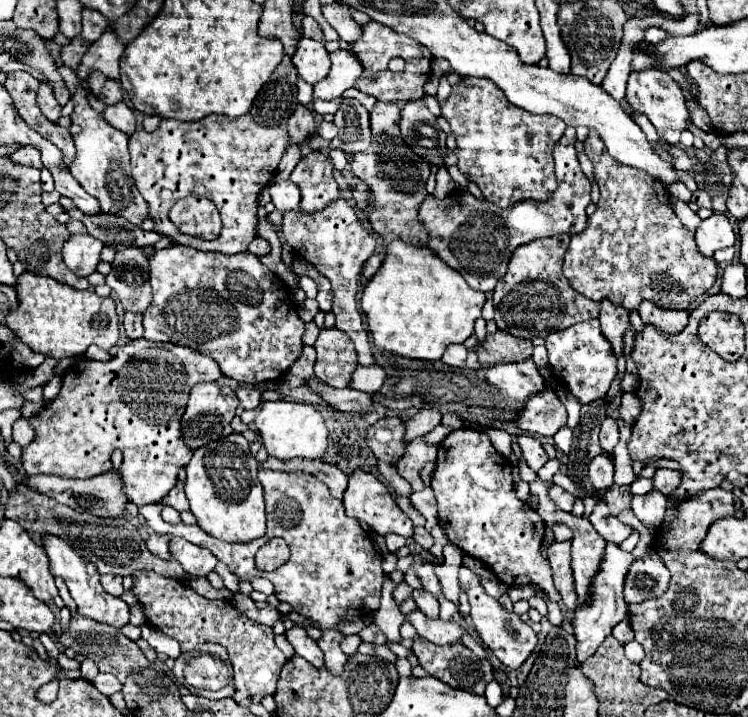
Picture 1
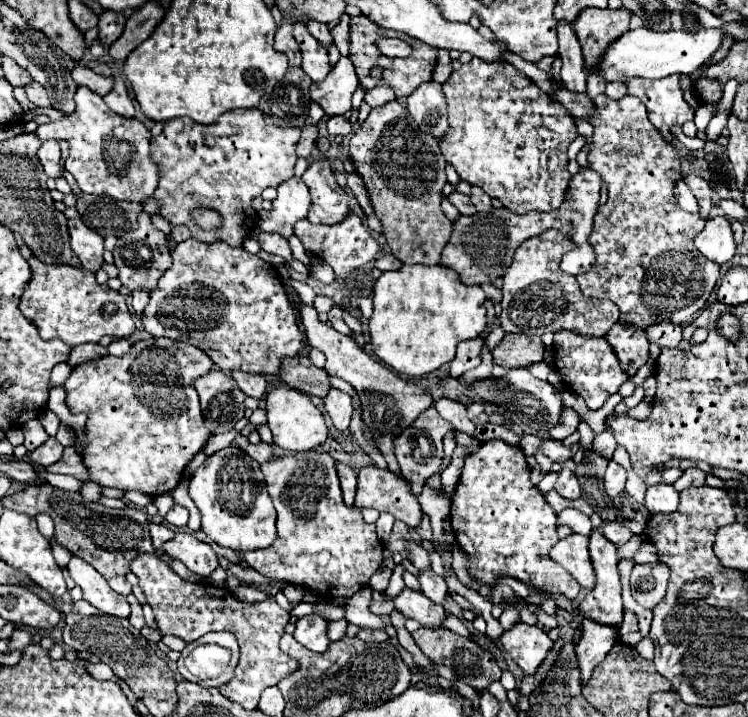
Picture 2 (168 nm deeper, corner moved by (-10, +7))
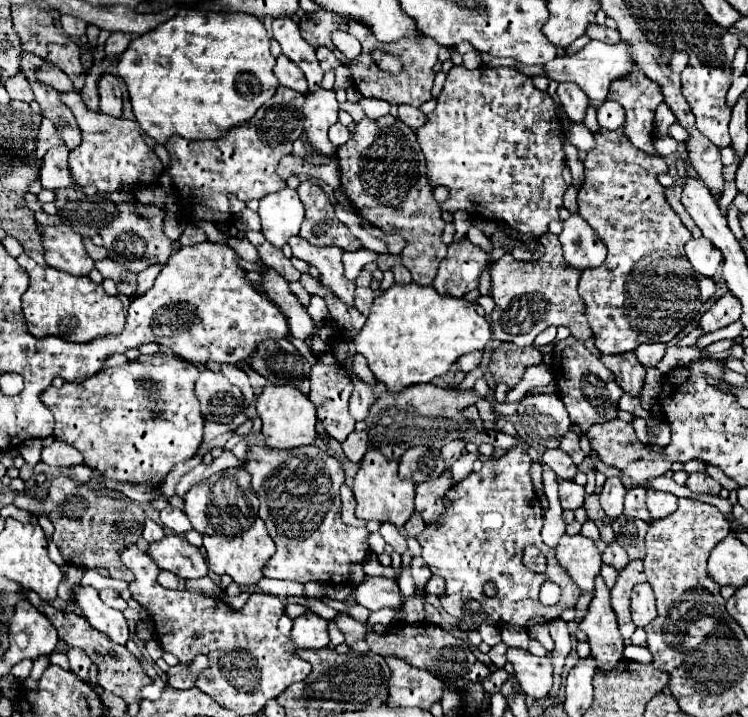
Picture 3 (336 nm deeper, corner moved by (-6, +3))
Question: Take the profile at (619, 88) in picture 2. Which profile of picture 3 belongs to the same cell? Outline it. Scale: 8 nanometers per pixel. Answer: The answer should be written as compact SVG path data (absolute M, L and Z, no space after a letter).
M605 100L597 112L599 126L605 130L617 130L623 124L623 108L611 100Z

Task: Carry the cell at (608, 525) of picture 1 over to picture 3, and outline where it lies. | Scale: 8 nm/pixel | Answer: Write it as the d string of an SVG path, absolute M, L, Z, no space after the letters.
M613 542L613 544L609 544L605 548L605 552L603 552L603 564L613 566L617 572L621 572L627 566L627 562L629 562L627 560L627 552L617 542Z

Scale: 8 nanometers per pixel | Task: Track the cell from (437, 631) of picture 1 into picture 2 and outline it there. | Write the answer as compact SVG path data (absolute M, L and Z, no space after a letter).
M405 588L395 598L395 608L405 618L413 618L421 626L427 626L427 628L433 628L433 630L441 628L445 618L447 618L447 612L445 612L443 606L431 602L423 592L417 592L417 590L411 590L411 588Z

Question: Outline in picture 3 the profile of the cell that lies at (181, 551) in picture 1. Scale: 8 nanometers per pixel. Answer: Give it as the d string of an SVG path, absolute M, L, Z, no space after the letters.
M165 536L163 540L149 544L147 554L161 570L169 570L185 580L201 578L209 572L201 550L191 546L183 536Z

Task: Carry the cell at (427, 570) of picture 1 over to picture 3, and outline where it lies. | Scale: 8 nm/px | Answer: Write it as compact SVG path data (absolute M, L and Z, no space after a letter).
M383 522L381 524L381 536L385 538L385 542L395 550L395 552L399 552L399 554L403 554L405 550L407 550L407 542L405 542L405 536L395 528L395 526L391 526L389 522Z

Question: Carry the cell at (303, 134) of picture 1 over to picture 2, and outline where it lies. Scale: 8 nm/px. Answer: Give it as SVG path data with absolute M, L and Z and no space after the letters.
M305 124L303 130L301 130L301 138L299 138L299 144L297 144L297 156L303 156L303 158L309 158L313 154L313 148L315 148L315 140L317 140L317 134L319 134L319 128L315 124Z

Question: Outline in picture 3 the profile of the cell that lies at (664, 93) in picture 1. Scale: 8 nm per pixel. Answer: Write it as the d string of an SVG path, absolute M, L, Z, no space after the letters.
M635 70L635 72L631 72L631 76L625 76L625 78L611 82L607 100L619 102L623 106L623 110L625 110L623 128L625 128L625 134L631 140L631 144L637 146L639 150L643 150L645 154L655 156L655 150L653 150L653 118L655 118L655 108L663 102L663 94L661 94L659 86L655 86L655 82L651 82L643 72Z

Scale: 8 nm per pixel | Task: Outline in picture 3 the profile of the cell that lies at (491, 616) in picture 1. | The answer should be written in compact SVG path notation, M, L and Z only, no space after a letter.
M509 648L507 660L515 666L515 674L521 682L521 690L531 698L545 698L553 684L551 658L537 658L529 650Z

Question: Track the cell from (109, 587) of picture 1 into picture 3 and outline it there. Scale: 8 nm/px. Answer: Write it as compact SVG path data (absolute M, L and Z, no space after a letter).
M103 588L103 590L99 590L99 598L107 604L107 606L111 606L111 608L115 608L115 610L125 610L127 608L127 602L115 592L115 590L111 590L111 588Z

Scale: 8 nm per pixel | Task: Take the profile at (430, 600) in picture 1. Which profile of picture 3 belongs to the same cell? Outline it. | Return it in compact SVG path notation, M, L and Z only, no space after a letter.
M413 556L413 560L411 560L411 574L413 574L413 580L415 580L415 584L419 588L423 588L425 582L429 580L431 570L427 570L427 564L423 562L421 556Z

